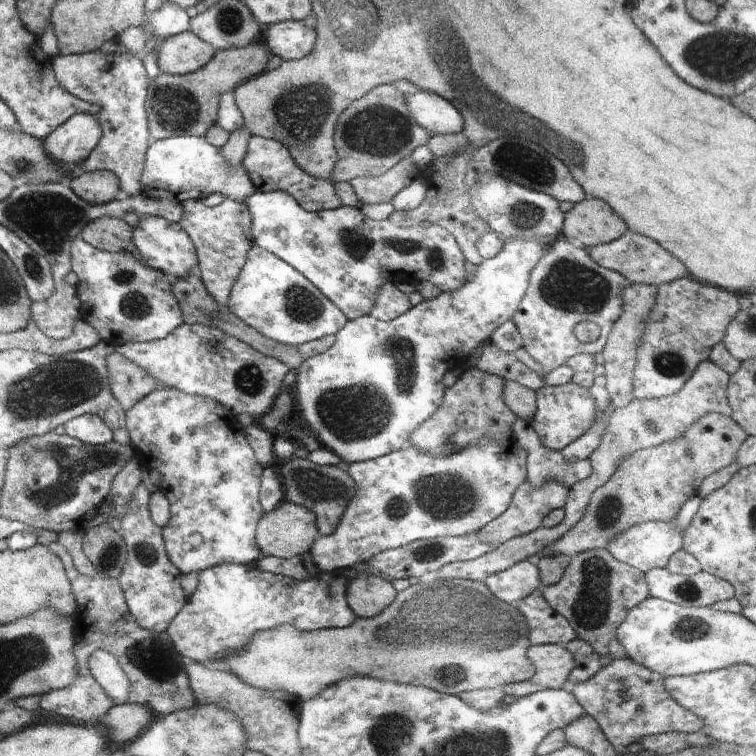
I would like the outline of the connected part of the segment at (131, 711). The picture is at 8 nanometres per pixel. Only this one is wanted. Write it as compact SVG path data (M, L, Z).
M124 703L110 708L98 724L106 728L112 742L124 744L146 731L154 719L155 716L145 706Z

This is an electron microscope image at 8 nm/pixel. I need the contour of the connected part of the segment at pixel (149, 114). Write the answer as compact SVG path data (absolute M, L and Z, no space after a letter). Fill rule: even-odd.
M261 38L254 44L244 48L229 48L215 51L214 56L196 72L185 75L171 75L160 72L154 80L148 81L146 102L144 104L149 136L158 141L182 135L205 137L208 128L217 123L220 95L226 91L234 91L243 82L262 73L267 68L271 55L270 49L263 41L263 38Z

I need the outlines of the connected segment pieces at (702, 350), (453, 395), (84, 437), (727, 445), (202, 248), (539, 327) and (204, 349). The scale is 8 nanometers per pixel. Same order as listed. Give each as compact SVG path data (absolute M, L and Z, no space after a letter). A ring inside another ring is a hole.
M688 277L678 278L670 284L660 284L657 287L654 306L650 310L642 344L638 346L638 362L636 362L633 378L635 398L638 400L656 399L678 392L694 374L698 364L709 360L710 350L724 338L726 329L738 314L738 310L740 310L738 298L730 290L702 284Z
M478 367L466 368L452 387L446 387L444 402L438 412L424 420L418 428L410 434L411 446L430 454L442 456L452 454L468 444L488 436L498 444L507 444L512 439L512 425L517 416L506 406L503 390L507 380L488 372L482 372Z
M84 414L65 422L66 435L89 445L104 446L114 440L113 432L102 418L94 414Z
M710 412L694 420L676 440L636 451L618 465L606 484L594 490L582 520L552 542L543 554L573 557L590 549L607 549L618 534L634 524L674 520L686 500L698 494L705 478L736 462L746 437L746 432L731 416Z
M224 198L217 206L207 206L200 200L186 200L182 204L182 218L178 224L192 239L198 256L197 273L210 296L220 304L221 311L228 311L228 297L236 278L246 262L248 251L254 245L252 215L246 202Z
M562 237L554 244L549 245L544 256L534 264L528 280L528 288L518 308L511 320L518 328L522 336L524 350L540 364L542 368L541 377L558 368L560 365L566 365L567 360L575 354L600 354L607 341L607 336L612 330L614 322L622 316L622 290L629 284L629 280L624 278L619 272L604 268L601 264L596 264L590 254L584 250L584 246L577 242L568 242ZM579 322L596 322L600 326L601 333L598 339L592 343L582 343L572 330Z
M182 323L161 339L118 344L114 348L116 352L132 364L142 366L144 372L158 378L166 387L211 398L236 415L250 414L256 421L268 413L278 393L286 388L284 377L289 371L284 363L228 336L214 325L210 328L204 324Z

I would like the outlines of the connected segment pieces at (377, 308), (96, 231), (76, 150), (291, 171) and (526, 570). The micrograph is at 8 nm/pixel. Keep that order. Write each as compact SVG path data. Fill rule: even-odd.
M385 280L384 286L380 288L380 292L378 292L376 300L374 300L370 315L380 321L390 321L404 314L412 307L408 295L402 293L395 283Z
M104 216L85 224L80 237L98 250L113 253L130 252L134 258L145 264L133 242L132 231L133 228L124 219Z
M74 114L56 131L48 135L43 144L52 160L68 170L68 177L79 175L81 164L98 146L102 128L93 114Z
M251 135L247 142L247 151L242 160L242 166L245 168L254 188L260 192L284 191L294 197L300 208L308 212L316 212L326 209L335 209L342 205L342 200L334 192L331 180L320 180L304 172L286 150L284 144L280 141L270 140L260 135Z
M520 561L484 581L488 590L508 604L516 606L542 584L542 572L536 562Z

